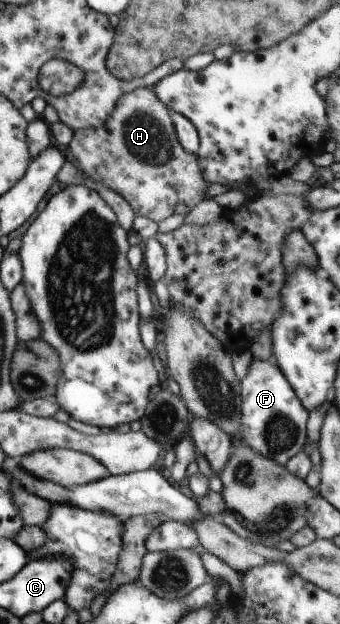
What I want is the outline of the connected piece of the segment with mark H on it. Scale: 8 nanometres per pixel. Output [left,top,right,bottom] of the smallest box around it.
[68,88,208,223]

